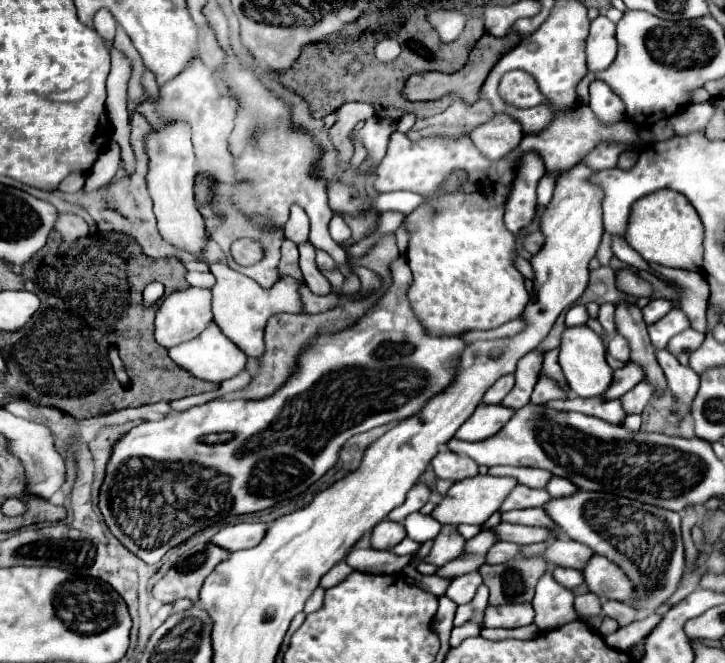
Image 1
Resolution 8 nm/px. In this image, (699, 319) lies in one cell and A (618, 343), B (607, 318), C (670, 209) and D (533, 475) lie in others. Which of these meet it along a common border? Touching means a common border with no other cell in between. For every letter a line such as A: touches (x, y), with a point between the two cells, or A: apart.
A: apart
B: apart
C: touches (674, 267)
D: apart

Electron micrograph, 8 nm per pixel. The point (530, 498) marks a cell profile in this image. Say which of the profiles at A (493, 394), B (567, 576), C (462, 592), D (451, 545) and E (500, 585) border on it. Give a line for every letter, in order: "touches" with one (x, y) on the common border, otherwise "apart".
A: apart
B: apart
C: apart
D: apart
E: apart

